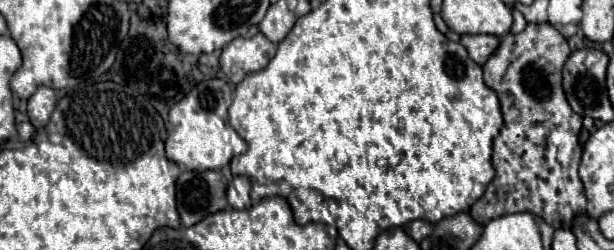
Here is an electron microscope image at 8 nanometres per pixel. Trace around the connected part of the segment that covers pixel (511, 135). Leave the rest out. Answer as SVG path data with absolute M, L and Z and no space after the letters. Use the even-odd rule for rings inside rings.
M548 22L528 24L526 30L520 34L506 34L500 40L498 50L482 66L484 82L498 94L502 116L504 116L504 128L494 140L494 152L492 152L492 166L496 170L496 178L492 180L492 186L496 186L498 190L494 194L496 198L494 204L498 206L494 204L472 206L470 214L476 222L488 222L504 214L532 212L544 218L554 228L566 228L572 224L572 218L578 212L586 210L584 186L580 184L580 178L578 178L578 166L580 166L580 156L582 156L578 134L582 128L582 116L572 112L564 94L564 86L562 86L562 68L570 54L572 50L568 48L566 38L554 26L550 26Z

